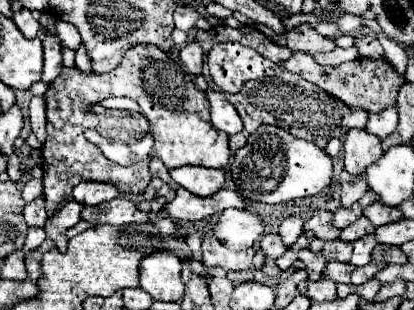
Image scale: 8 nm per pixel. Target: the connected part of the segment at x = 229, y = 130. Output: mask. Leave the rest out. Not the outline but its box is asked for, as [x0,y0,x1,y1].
[206,90,242,134]

